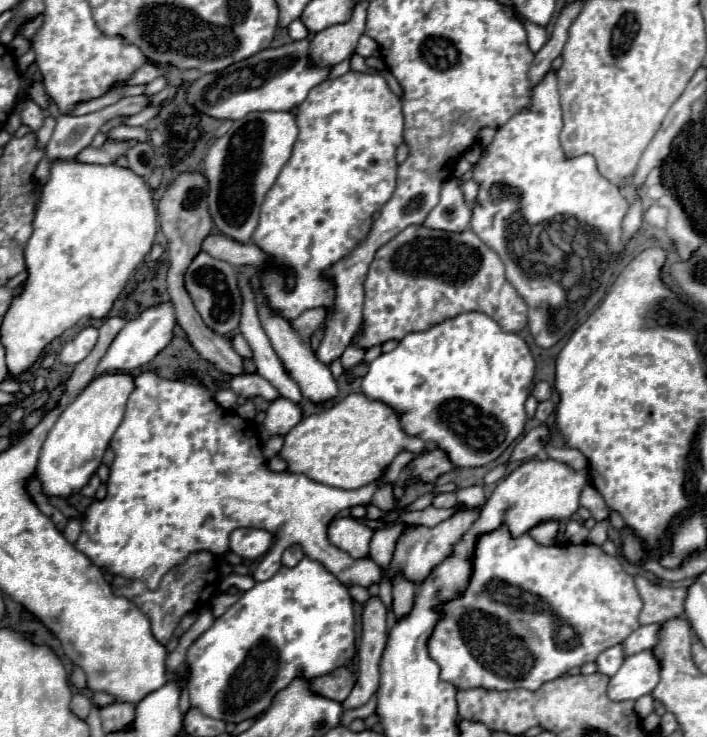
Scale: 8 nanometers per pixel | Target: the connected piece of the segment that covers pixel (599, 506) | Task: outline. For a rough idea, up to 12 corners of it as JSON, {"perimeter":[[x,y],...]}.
{"perimeter":[[593,486],[581,494],[585,506],[597,522],[607,518],[607,504]]}

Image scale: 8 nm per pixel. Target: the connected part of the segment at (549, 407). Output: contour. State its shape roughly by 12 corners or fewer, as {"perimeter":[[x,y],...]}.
{"perimeter":[[551,400],[539,402],[535,418],[545,422],[553,412]]}

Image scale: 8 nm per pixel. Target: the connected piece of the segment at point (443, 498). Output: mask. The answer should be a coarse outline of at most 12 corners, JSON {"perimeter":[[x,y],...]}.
{"perimeter":[[455,492],[439,494],[433,500],[435,508],[453,508]]}

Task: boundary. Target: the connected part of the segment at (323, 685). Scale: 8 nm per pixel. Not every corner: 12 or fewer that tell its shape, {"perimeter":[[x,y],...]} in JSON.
{"perimeter":[[347,668],[315,678],[311,692],[339,704],[355,686]]}

